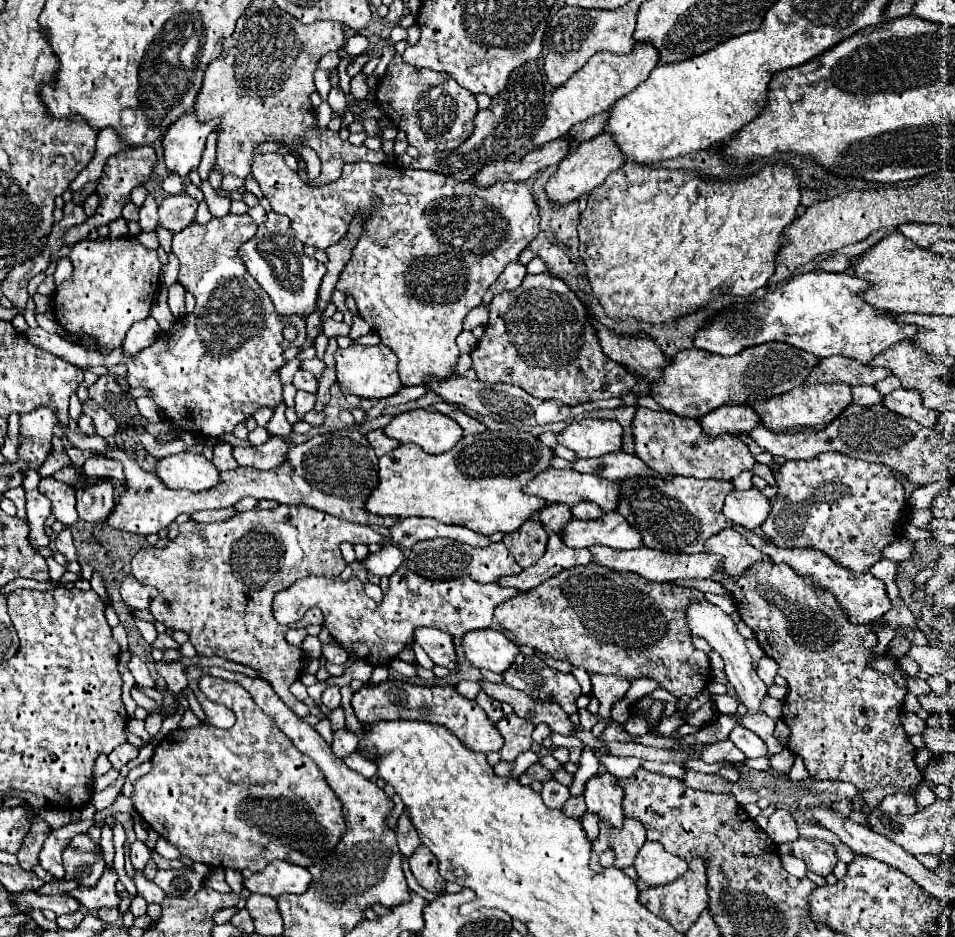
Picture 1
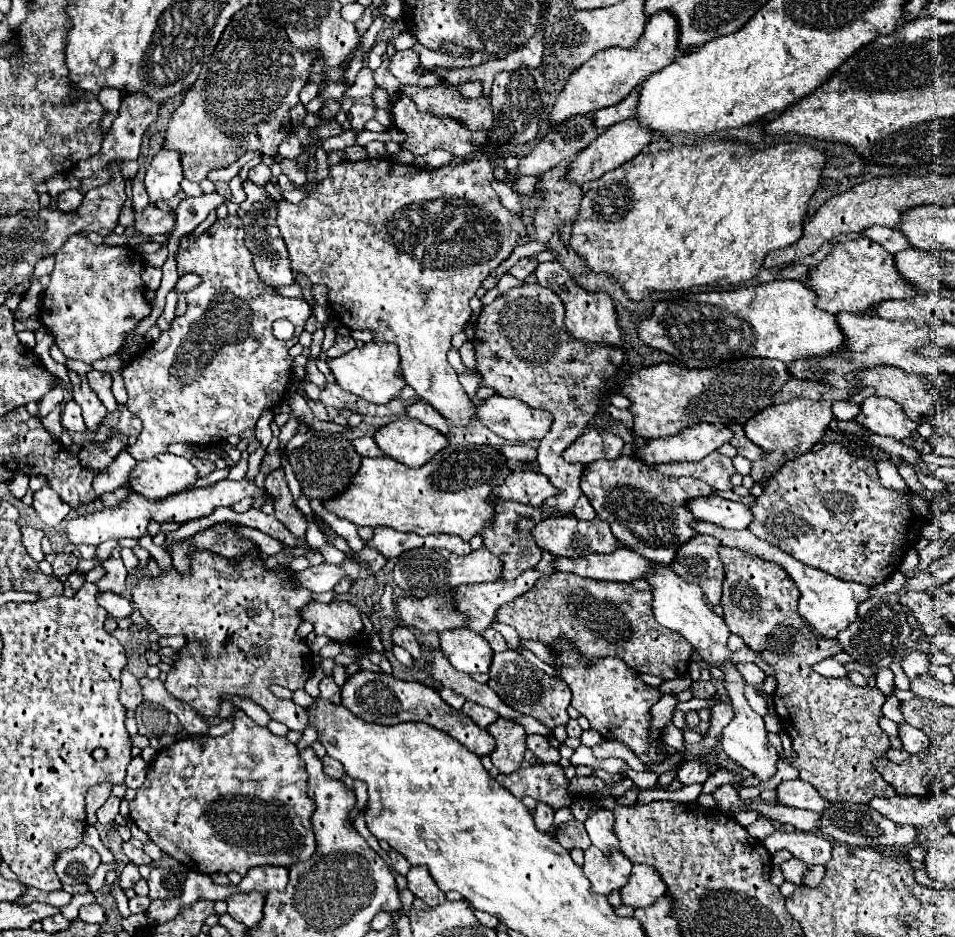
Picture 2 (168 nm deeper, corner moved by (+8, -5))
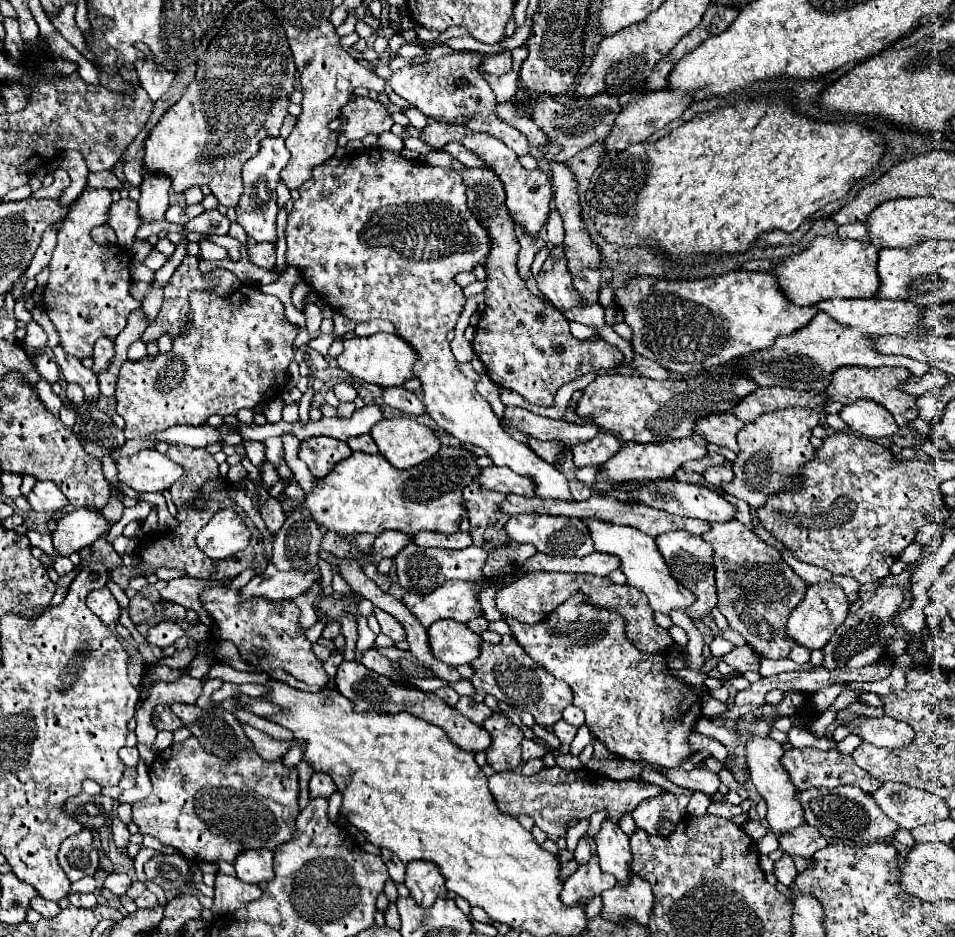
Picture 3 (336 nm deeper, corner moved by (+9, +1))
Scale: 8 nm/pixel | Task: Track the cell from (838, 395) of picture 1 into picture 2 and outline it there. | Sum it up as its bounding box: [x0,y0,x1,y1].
[744,398,834,482]

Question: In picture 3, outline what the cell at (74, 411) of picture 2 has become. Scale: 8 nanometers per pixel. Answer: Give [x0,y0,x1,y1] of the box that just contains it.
[65,384,83,406]

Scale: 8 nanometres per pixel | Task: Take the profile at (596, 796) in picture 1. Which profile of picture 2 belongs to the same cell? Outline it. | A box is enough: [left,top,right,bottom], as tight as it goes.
[586,808,618,854]

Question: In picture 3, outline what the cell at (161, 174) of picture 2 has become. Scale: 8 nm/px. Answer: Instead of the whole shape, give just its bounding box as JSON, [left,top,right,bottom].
[137,174,169,224]

